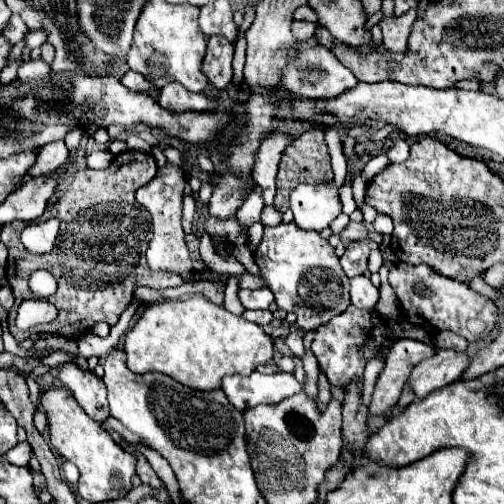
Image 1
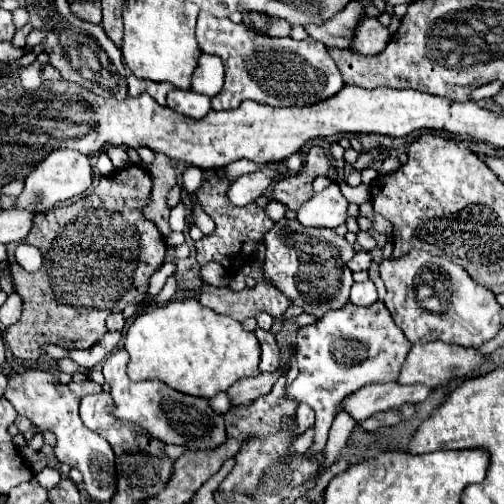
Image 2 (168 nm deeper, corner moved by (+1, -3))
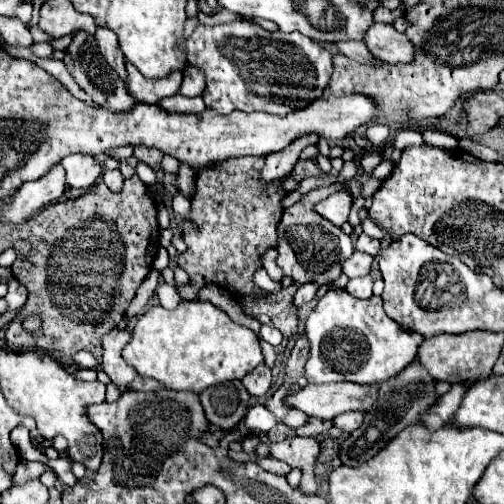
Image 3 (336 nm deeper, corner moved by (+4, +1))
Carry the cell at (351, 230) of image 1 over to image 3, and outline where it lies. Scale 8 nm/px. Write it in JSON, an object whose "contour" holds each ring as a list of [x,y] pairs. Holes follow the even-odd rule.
{"contour":[[[361,234],[361,236],[357,238],[355,248],[357,248],[359,252],[371,254],[371,256],[377,256],[377,254],[379,254],[379,250],[381,250],[381,248],[379,248],[379,240],[375,240],[375,238],[367,236],[367,234]]]}

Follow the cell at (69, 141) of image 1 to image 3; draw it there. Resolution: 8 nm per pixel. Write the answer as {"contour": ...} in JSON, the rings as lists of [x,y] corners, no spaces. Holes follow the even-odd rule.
{"contour":[[[69,154],[61,164],[67,172],[67,188],[89,188],[103,174],[99,160],[85,154]]]}

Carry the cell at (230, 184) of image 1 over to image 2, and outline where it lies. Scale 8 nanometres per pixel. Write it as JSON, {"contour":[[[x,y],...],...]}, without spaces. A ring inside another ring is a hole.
{"contour":[[[274,164],[274,166],[268,166],[260,172],[246,174],[230,184],[226,196],[228,196],[228,200],[232,200],[232,204],[246,206],[246,204],[254,202],[258,196],[262,196],[264,190],[272,184],[274,176],[278,176],[282,172],[286,172],[286,168],[282,164]]]}

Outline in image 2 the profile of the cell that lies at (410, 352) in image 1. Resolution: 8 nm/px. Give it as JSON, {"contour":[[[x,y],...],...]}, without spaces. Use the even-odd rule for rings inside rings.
{"contour":[[[428,342],[428,344],[414,344],[412,350],[406,356],[404,366],[400,368],[400,376],[398,376],[398,384],[410,384],[410,382],[422,382],[430,388],[440,388],[446,382],[460,378],[460,376],[468,376],[470,372],[474,372],[482,362],[486,360],[486,356],[478,354],[474,348],[462,348],[456,344],[446,344],[446,342]]]}

